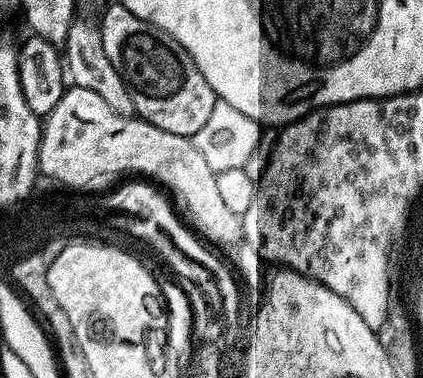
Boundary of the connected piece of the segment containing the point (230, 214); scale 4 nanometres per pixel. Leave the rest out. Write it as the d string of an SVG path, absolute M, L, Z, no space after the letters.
M73 85L64 89L57 108L45 115L41 125L39 172L44 179L52 178L73 190L90 185L93 192L100 192L120 180L142 176L166 191L180 218L204 242L215 248L235 248L243 241L242 217L224 203L217 189L217 174L197 152L192 139L165 132L165 128L157 128L138 116L121 116L97 92Z

